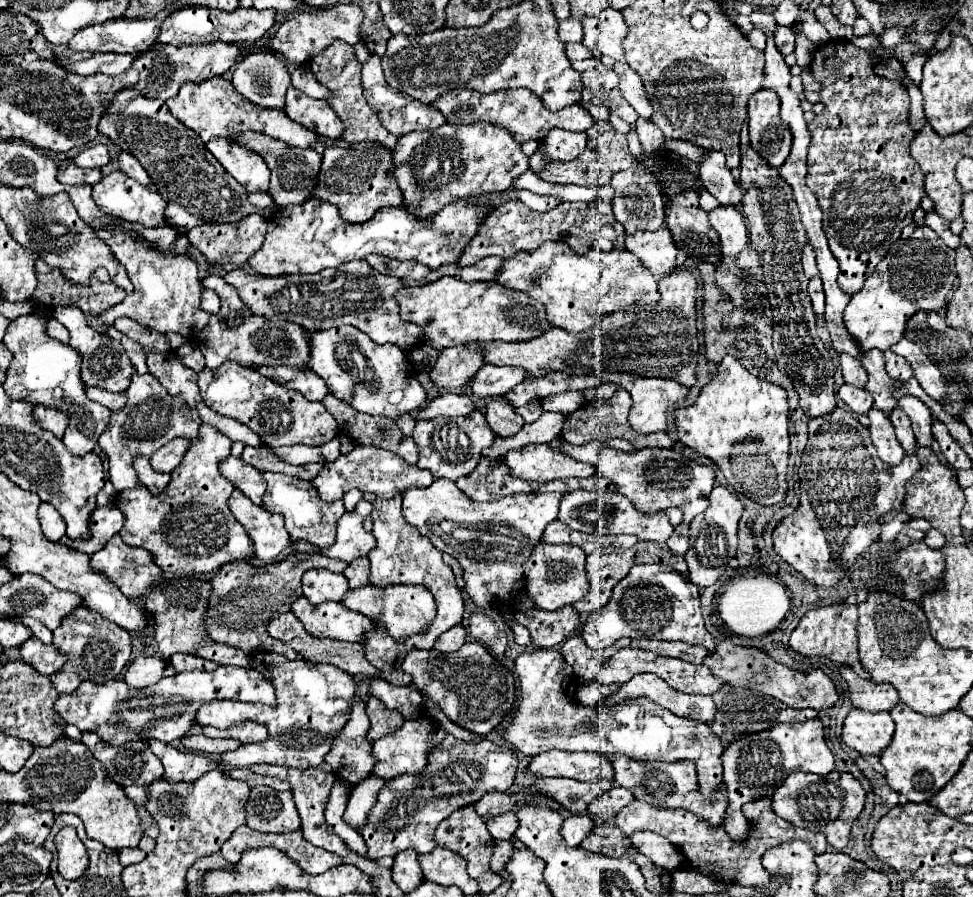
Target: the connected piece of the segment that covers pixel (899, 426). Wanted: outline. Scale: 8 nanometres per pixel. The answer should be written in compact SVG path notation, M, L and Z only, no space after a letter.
M896 406L894 412L890 414L890 420L892 420L894 428L896 428L896 438L902 444L902 448L906 452L914 452L916 450L916 440L914 440L914 432L912 432L912 426L910 426L908 416Z

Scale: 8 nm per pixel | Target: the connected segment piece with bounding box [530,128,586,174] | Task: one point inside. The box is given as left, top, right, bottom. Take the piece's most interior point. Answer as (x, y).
(559, 145)

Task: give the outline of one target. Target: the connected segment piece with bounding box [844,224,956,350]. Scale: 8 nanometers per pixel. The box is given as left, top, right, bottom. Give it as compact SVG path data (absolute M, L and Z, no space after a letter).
M926 224L918 226L910 238L900 238L892 244L888 256L880 260L876 272L868 276L864 288L852 294L852 300L844 310L846 328L862 344L864 350L888 350L902 338L906 320L914 312L938 312L944 306L946 292L954 280L954 250L948 248L932 228Z

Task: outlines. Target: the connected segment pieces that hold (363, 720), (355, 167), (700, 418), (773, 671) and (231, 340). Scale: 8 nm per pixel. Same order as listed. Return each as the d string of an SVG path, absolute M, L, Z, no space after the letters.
M356 696L348 724L344 724L344 728L338 732L328 756L324 758L328 764L332 764L336 776L348 780L350 784L358 784L360 780L368 778L374 764L374 758L370 754L372 744L364 738L370 728L370 720L364 708L364 700Z
M356 142L356 144L340 144L324 150L322 170L318 186L312 190L312 196L320 200L328 200L340 208L340 216L348 222L366 222L374 216L378 208L400 206L402 196L392 176L392 150L374 142Z
M724 356L690 408L674 412L678 438L702 456L714 460L736 492L776 504L786 494L788 464L788 400L778 384L752 376L738 358Z
M720 642L712 654L704 658L704 664L712 670L712 674L732 686L744 686L750 690L764 692L768 696L774 696L776 700L792 706L792 708L814 708L814 710L826 710L836 704L838 692L834 682L820 670L800 672L792 670L774 658L770 658L766 652L750 646L736 646L732 642Z
M206 276L202 280L206 288L212 288L220 296L220 312L210 316L210 322L198 336L198 348L206 358L208 368L218 368L226 360L234 360L248 368L260 366L290 366L290 368L308 368L310 344L308 330L300 328L288 320L268 320L252 314L240 300L236 288L226 284L220 276Z

